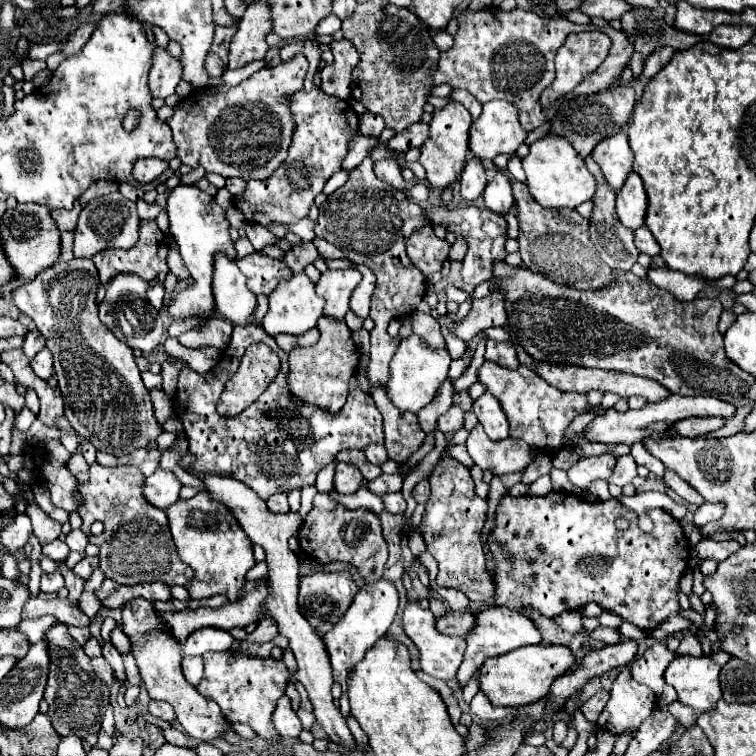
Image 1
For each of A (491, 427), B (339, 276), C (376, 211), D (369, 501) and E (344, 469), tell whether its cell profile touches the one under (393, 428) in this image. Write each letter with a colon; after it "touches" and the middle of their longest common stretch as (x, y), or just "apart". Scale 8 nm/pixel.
A: apart
B: apart
C: touches (378, 383)
D: apart
E: apart

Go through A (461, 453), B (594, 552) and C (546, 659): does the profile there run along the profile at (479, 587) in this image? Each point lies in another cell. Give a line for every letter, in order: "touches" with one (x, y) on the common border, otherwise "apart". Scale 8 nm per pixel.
A: touches (456, 459)
B: touches (494, 589)
C: apart

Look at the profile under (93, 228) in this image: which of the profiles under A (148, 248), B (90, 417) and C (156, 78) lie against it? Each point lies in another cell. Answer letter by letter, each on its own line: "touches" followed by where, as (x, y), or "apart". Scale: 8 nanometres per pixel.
A: touches (119, 247)
B: touches (83, 257)
C: apart

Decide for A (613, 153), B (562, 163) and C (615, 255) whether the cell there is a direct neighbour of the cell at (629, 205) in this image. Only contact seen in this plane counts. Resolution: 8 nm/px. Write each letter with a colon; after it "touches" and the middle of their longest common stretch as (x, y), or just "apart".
A: touches (625, 181)
B: apart
C: touches (617, 215)

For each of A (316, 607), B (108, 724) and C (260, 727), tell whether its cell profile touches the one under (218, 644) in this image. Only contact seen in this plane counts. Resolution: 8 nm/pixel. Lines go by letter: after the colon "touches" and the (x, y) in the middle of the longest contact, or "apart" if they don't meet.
A: apart
B: apart
C: touches (216, 651)

